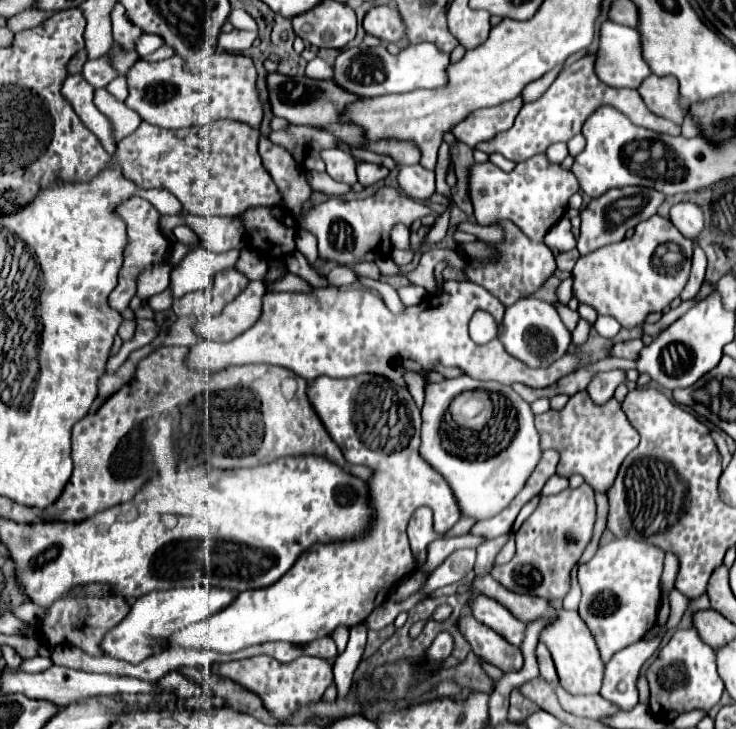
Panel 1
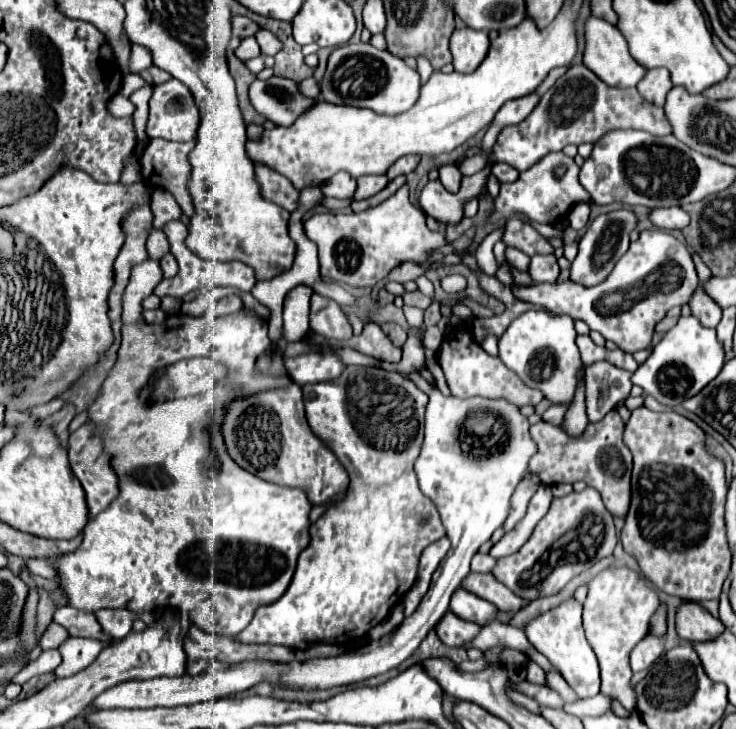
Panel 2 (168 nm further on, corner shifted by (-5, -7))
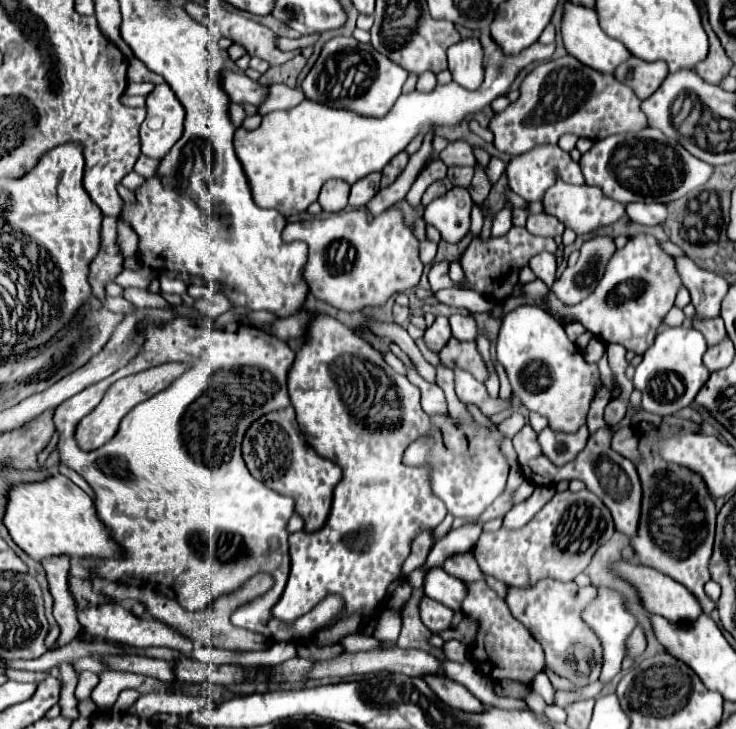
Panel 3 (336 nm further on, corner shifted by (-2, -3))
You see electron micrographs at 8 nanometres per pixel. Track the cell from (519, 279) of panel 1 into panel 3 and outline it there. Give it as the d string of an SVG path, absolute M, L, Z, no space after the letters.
M541 252L531 258L529 268L535 272L539 280L543 280L547 286L555 282L555 256L549 252Z

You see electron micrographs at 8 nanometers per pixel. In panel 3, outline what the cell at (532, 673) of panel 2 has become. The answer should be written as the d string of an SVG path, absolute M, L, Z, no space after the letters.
M541 672L541 674L535 678L535 682L533 682L533 692L541 694L547 704L553 702L553 686L551 686L551 682L549 682L549 678L547 678L545 672Z

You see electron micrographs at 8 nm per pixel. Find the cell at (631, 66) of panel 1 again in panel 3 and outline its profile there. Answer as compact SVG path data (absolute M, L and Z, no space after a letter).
M565 2L563 6L563 20L561 20L561 38L571 56L575 56L579 62L583 62L589 68L595 68L599 72L611 74L625 58L629 58L629 50L617 42L615 38L607 36L597 20L597 12L585 6L573 6L571 2Z

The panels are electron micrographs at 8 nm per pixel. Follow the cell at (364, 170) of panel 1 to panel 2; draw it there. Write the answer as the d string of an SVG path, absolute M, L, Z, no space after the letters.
M380 174L380 176L360 176L358 178L358 190L354 194L354 200L370 198L376 192L380 192L386 184L388 184L388 176L384 176L384 174Z

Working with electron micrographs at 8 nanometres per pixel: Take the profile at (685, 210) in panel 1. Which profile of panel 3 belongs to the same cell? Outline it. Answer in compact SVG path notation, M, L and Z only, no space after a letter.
M633 202L633 204L627 204L627 216L633 222L639 222L643 226L655 226L667 218L667 208L663 204Z

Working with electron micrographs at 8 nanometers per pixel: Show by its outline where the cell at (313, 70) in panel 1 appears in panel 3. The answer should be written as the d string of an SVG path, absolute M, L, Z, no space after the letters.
M273 84L271 88L267 88L267 96L265 100L257 106L257 114L265 116L273 110L287 110L297 106L305 96L301 94L299 88L287 88L285 84Z

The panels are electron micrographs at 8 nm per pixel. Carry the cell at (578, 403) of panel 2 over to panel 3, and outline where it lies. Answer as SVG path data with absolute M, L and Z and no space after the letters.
M581 426L581 430L573 432L573 434L565 434L565 432L551 432L551 430L541 430L537 434L537 442L541 444L543 454L555 464L555 466L563 466L567 462L571 462L587 444L589 438L589 430L587 426Z

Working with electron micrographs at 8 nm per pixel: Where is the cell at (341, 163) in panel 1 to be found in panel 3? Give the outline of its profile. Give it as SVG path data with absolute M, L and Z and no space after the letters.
M329 180L329 182L321 188L321 194L319 194L319 200L317 200L317 202L321 204L323 212L335 214L335 212L345 210L345 206L347 206L347 196L349 196L349 184L339 182L339 180Z

